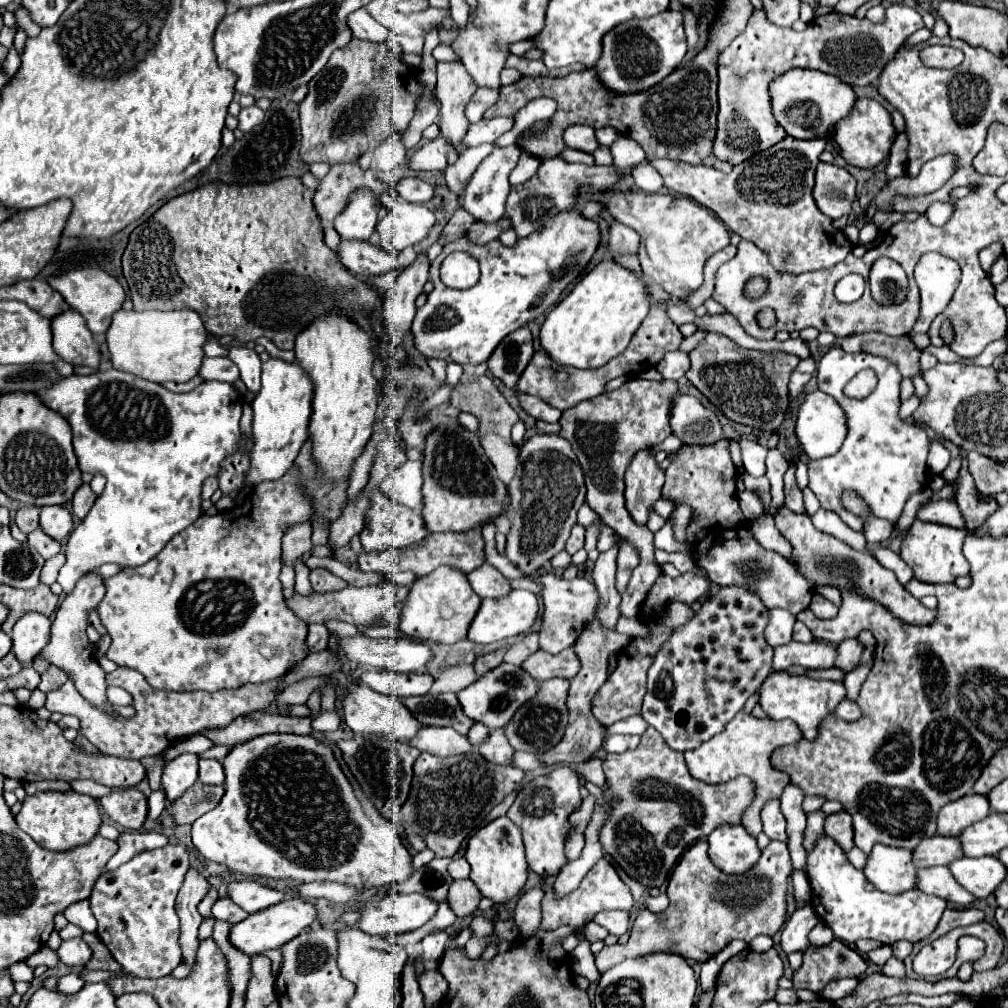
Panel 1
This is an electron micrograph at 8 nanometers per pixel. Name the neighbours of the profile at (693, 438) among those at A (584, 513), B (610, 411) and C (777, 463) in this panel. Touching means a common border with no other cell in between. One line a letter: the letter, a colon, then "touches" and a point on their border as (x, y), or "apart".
A: apart
B: touches (669, 416)
C: apart

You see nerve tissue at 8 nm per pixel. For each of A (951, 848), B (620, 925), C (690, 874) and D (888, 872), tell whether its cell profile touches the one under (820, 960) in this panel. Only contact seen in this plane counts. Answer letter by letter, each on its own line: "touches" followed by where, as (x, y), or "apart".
A: apart
B: apart
C: apart
D: apart

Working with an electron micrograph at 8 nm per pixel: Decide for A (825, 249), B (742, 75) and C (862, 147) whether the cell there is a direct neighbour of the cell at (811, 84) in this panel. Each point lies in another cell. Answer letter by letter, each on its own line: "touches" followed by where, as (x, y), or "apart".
A: touches (805, 139)
B: touches (791, 70)
C: touches (843, 118)

